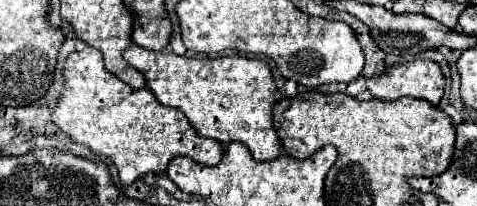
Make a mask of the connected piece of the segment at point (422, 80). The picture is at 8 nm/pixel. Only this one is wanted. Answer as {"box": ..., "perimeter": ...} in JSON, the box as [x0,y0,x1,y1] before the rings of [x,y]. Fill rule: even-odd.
{"box":[367,61,445,105],"perimeter":[[[409,61],[409,63],[401,63],[401,65],[391,67],[383,75],[369,77],[367,79],[367,89],[377,99],[391,101],[391,99],[399,99],[399,97],[409,95],[409,97],[419,97],[419,99],[425,99],[433,105],[439,105],[439,101],[443,97],[443,91],[445,91],[445,77],[443,77],[441,67],[435,61]]]}

